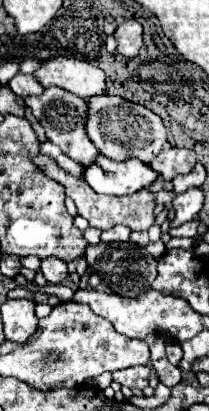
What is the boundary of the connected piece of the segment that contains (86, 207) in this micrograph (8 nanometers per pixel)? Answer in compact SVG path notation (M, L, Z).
M34 155L32 157L32 163L36 167L40 167L40 171L44 171L44 175L48 175L50 179L62 183L66 187L66 195L74 199L76 207L78 207L78 213L88 219L88 223L100 231L106 231L106 229L112 229L116 225L126 225L130 227L132 231L144 231L148 227L154 225L154 207L156 207L156 195L148 189L142 189L142 191L136 191L134 195L126 195L126 197L110 197L110 195L96 195L90 191L88 183L84 183L84 179L80 177L74 177L70 173L66 173L52 157L48 155Z

